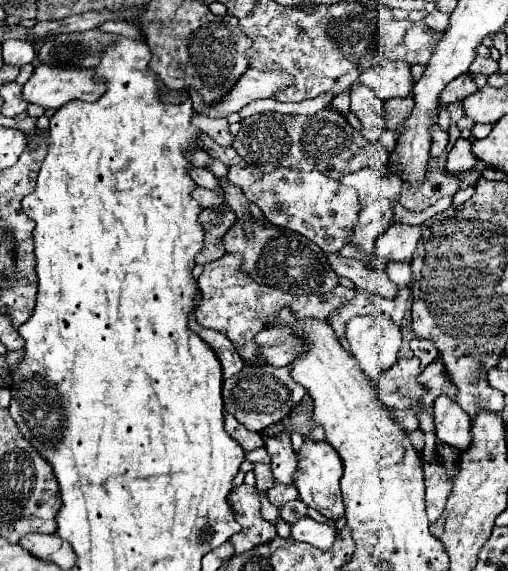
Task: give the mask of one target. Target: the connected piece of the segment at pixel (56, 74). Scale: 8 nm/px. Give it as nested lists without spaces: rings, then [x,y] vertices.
[[[39,65],[23,85],[23,99],[43,109],[59,109],[73,99],[95,101],[103,95],[105,85],[93,79],[91,69],[63,69]]]

